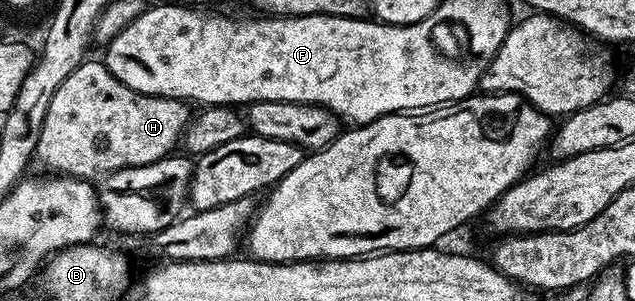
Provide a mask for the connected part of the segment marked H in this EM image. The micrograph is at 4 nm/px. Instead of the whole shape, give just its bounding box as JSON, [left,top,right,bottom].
[37,60,192,180]

